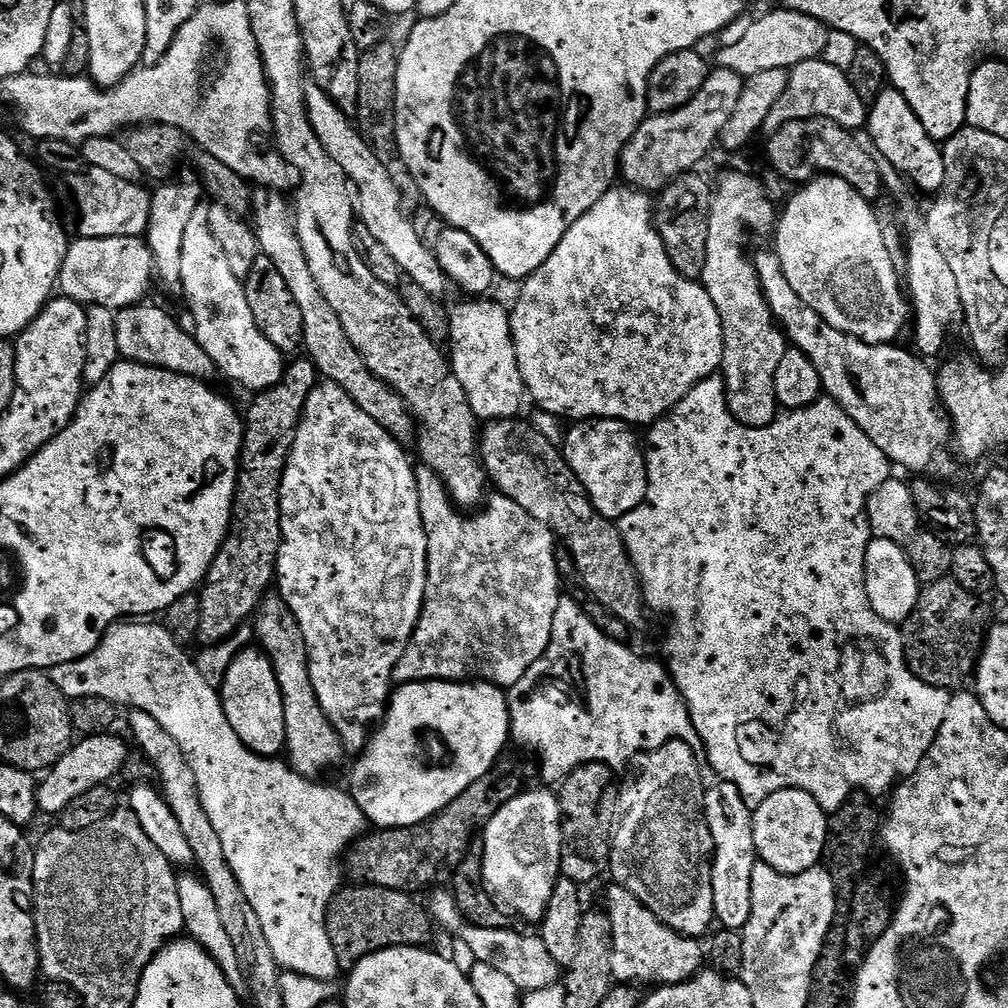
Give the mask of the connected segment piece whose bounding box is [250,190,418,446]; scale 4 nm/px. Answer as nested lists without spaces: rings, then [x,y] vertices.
[[[260,190],[251,197],[250,214],[254,219],[256,241],[260,244],[261,253],[274,262],[278,274],[282,274],[290,295],[293,296],[298,310],[302,310],[302,345],[307,359],[312,361],[317,373],[325,381],[342,386],[358,407],[378,426],[382,426],[384,432],[388,432],[399,444],[411,445],[418,436],[418,429],[411,412],[408,411],[406,402],[386,382],[382,382],[366,366],[362,354],[354,350],[354,342],[346,338],[346,330],[342,330],[342,322],[338,322],[338,314],[326,302],[322,290],[318,290],[318,282],[314,282],[314,274],[310,274],[310,265],[306,262],[306,254],[302,254],[302,242],[296,233],[296,214],[293,205],[284,197],[280,190]]]

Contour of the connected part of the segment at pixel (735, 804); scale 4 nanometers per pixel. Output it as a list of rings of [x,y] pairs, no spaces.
[[[716,782],[704,793],[704,819],[712,835],[712,885],[714,910],[719,927],[724,930],[743,930],[750,922],[750,882],[758,862],[752,829],[753,809],[742,798],[738,786]]]

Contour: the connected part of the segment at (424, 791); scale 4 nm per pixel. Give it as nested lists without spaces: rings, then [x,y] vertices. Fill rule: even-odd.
[[[416,680],[413,684],[401,684],[393,691],[388,707],[384,713],[383,720],[379,721],[378,727],[373,731],[364,751],[355,757],[356,765],[352,768],[352,786],[350,785],[350,793],[356,800],[358,806],[361,807],[362,814],[365,815],[367,823],[375,826],[377,829],[386,828],[405,828],[406,826],[414,826],[418,822],[426,822],[434,814],[438,814],[444,808],[452,808],[455,800],[459,798],[463,792],[466,794],[472,792],[474,782],[478,782],[478,778],[482,778],[482,774],[493,771],[497,767],[496,759],[504,752],[504,747],[510,744],[510,733],[512,723],[510,722],[510,710],[508,709],[508,698],[505,689],[499,688],[496,684],[487,682],[457,682],[454,680]],[[420,732],[437,732],[444,739],[444,744],[448,747],[448,752],[452,755],[452,761],[445,768],[431,768],[426,761],[420,757]]]

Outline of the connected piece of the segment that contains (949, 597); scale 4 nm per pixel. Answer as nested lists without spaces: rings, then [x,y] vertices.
[[[951,578],[929,584],[921,591],[918,606],[914,606],[910,618],[906,618],[900,628],[904,656],[908,659],[910,670],[918,679],[935,688],[960,690],[967,685],[964,684],[967,680],[969,683],[975,677],[980,655],[984,653],[984,638],[990,627],[984,603],[981,597],[970,594],[970,590],[962,590],[962,586],[958,586],[958,582]]]

